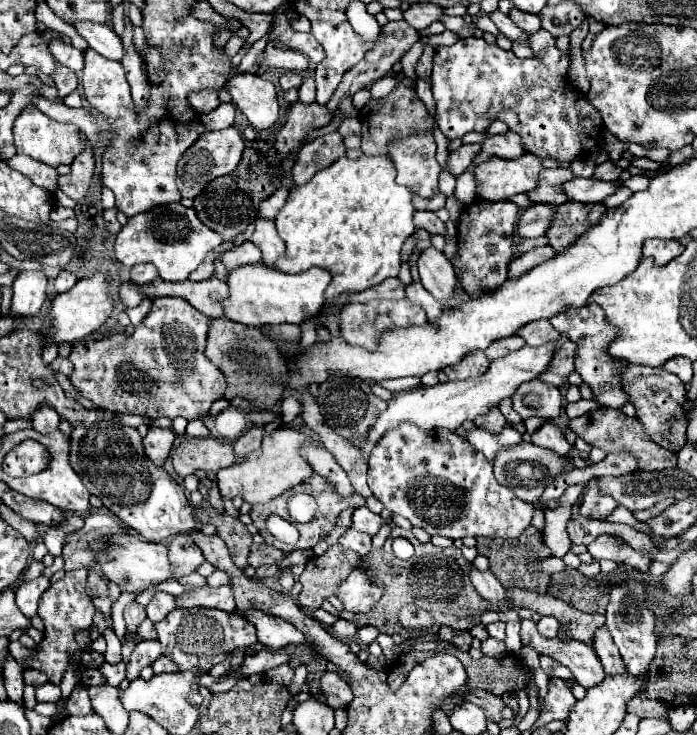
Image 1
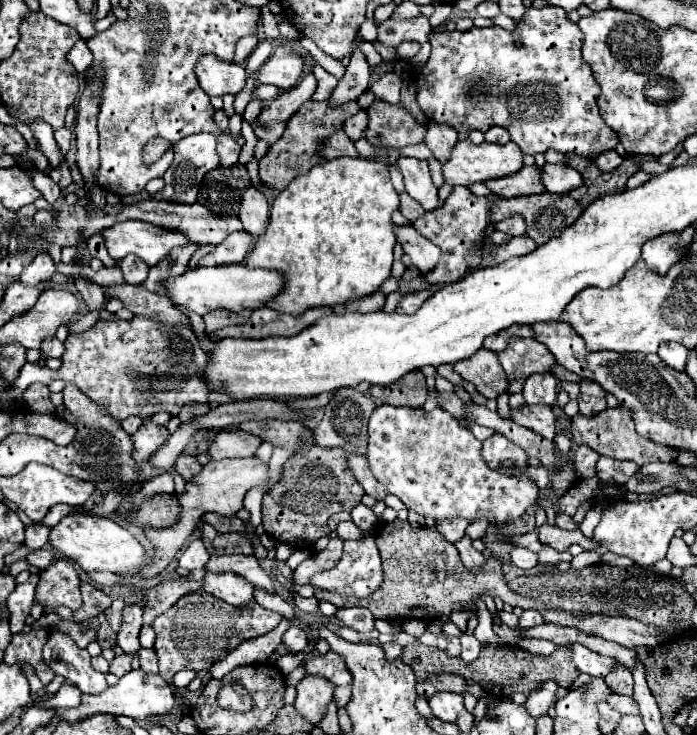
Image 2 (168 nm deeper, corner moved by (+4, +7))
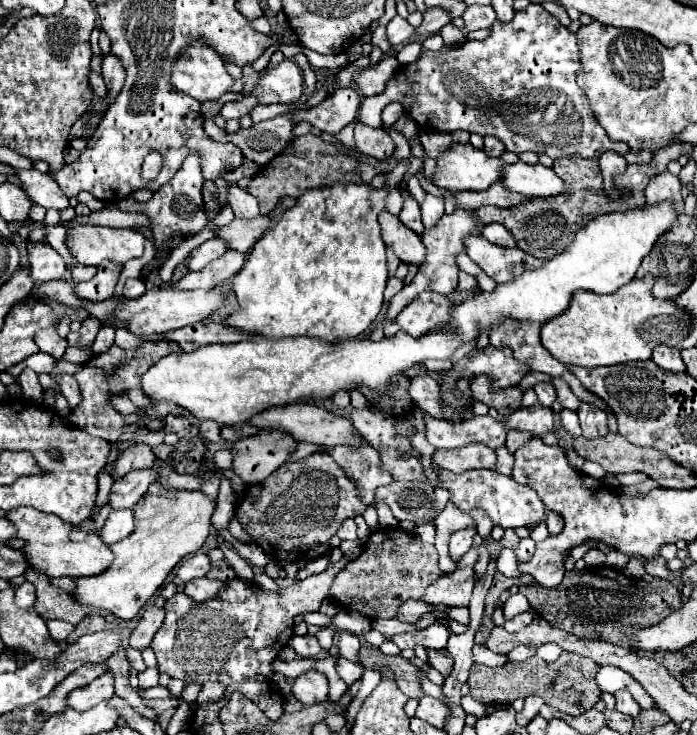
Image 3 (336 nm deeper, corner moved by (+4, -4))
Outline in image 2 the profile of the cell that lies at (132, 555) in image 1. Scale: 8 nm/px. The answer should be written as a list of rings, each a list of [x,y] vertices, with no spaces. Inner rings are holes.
[[[89,513],[65,515],[49,533],[49,545],[65,559],[77,563],[83,571],[111,571],[129,573],[145,565],[147,551],[137,543],[137,539],[107,517],[97,517]]]

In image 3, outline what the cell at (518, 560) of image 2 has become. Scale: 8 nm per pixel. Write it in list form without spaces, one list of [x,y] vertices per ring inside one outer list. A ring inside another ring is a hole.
[[[503,548],[497,558],[497,570],[509,578],[519,578],[519,560],[515,558],[515,552],[511,548]]]

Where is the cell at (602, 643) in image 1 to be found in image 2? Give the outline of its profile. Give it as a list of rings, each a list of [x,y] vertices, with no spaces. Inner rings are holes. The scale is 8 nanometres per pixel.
[[[619,667],[615,673],[607,675],[605,683],[611,689],[611,693],[633,695],[633,675],[631,671],[627,671],[627,667]]]

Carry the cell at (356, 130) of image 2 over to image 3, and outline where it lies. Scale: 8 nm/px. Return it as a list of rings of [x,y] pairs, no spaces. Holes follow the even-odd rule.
[[[361,122],[355,126],[355,150],[379,160],[387,160],[393,154],[393,140],[383,128],[369,128]]]

